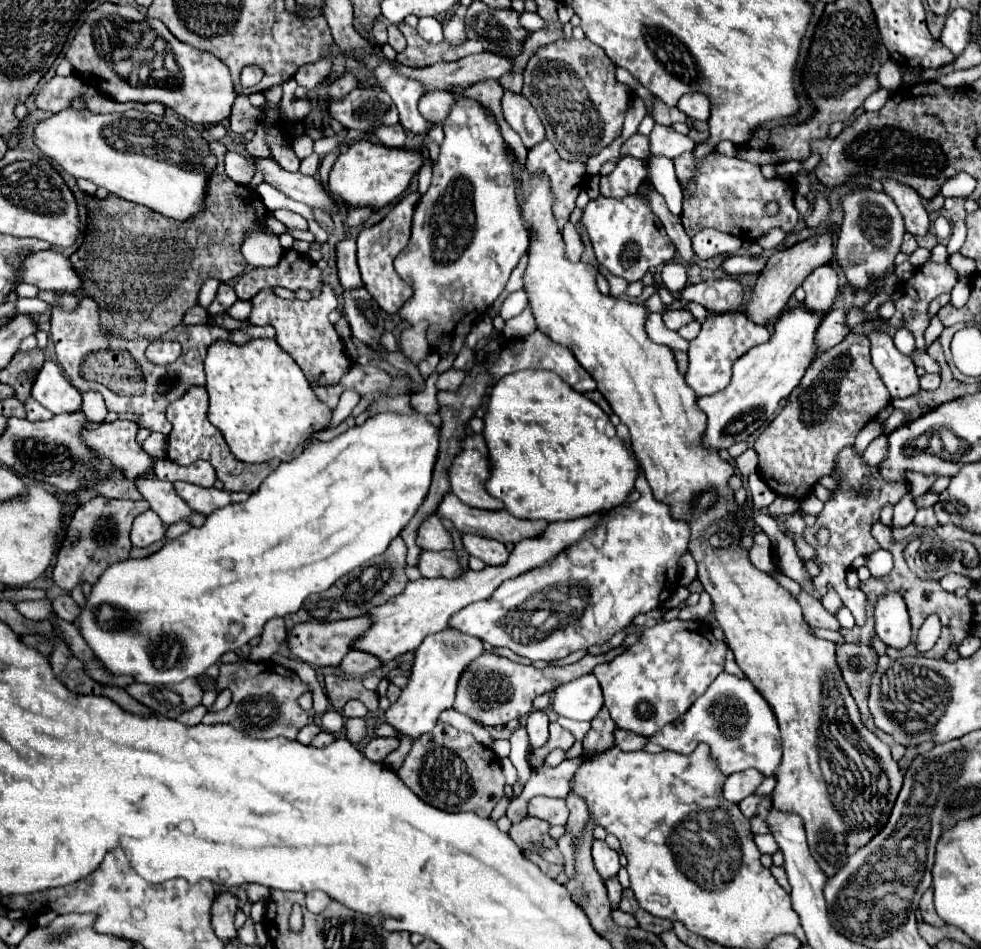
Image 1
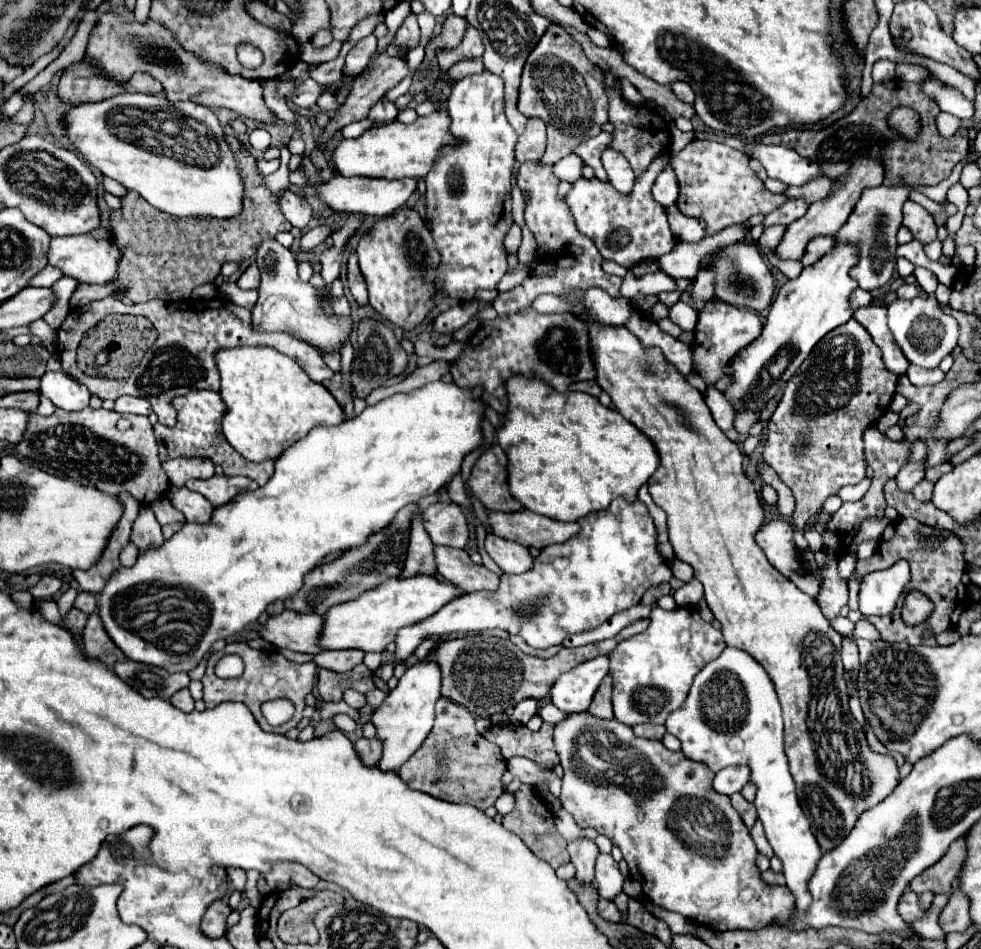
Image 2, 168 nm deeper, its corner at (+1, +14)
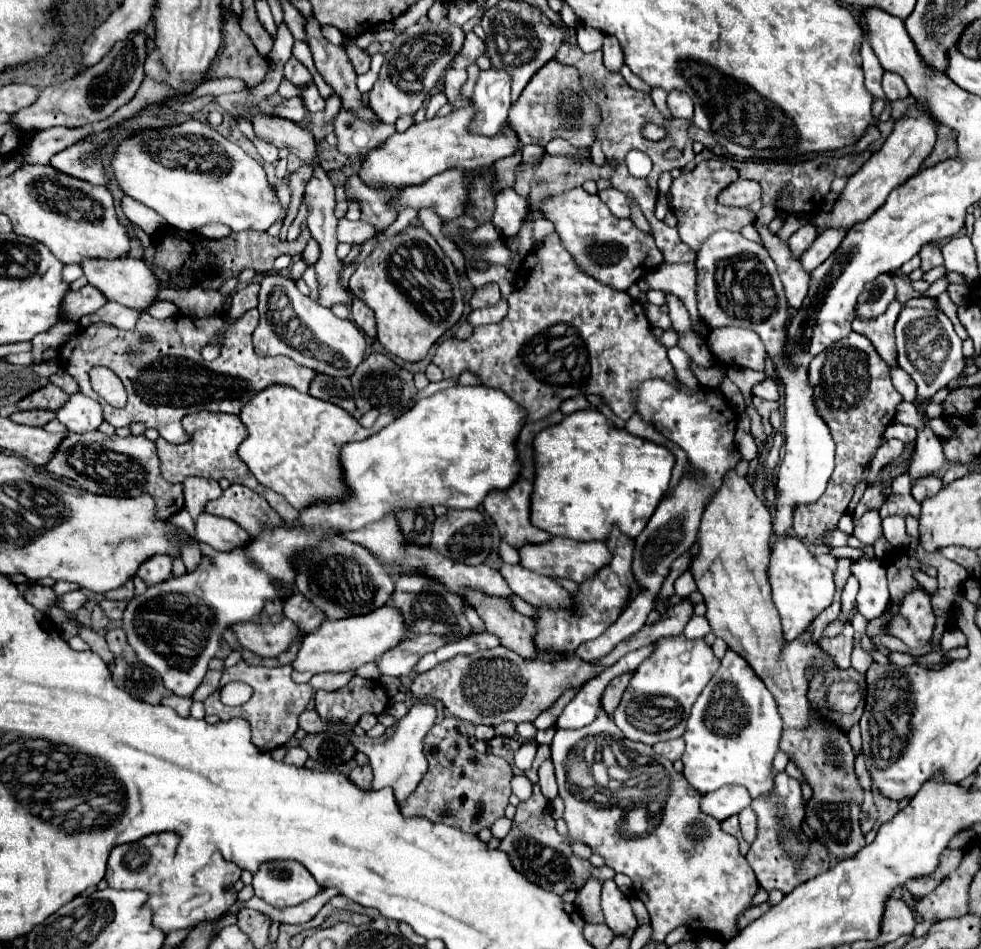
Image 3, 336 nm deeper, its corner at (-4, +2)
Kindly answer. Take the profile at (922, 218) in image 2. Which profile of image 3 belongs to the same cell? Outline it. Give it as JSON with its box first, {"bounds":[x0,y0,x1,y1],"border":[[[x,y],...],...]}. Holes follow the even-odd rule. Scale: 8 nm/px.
{"bounds":[920,244,944,272],"border":[[[926,244],[926,246],[922,246],[920,258],[922,258],[920,268],[922,268],[924,272],[928,272],[930,268],[940,266],[940,264],[944,262],[944,260],[942,260],[942,252],[940,252],[940,248],[938,248],[936,244]]]}

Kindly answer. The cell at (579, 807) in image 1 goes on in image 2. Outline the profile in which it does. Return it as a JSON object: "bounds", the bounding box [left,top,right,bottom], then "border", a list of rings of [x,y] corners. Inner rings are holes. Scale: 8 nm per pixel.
{"bounds":[569,840,597,884],"border":[[[575,840],[569,842],[569,854],[571,854],[571,862],[575,866],[575,878],[583,884],[591,884],[593,882],[593,868],[595,868],[595,860],[597,860],[597,846],[593,840]]]}

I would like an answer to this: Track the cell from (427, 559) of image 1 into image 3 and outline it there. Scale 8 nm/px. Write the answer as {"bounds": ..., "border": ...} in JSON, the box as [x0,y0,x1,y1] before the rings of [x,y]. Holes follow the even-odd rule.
{"bounds":[464,590,540,658],"border":[[[466,590],[464,598],[474,606],[484,620],[486,630],[502,640],[502,646],[516,650],[522,658],[534,658],[540,650],[534,646],[534,624],[528,616],[520,614],[506,598],[488,596],[480,590]]]}

